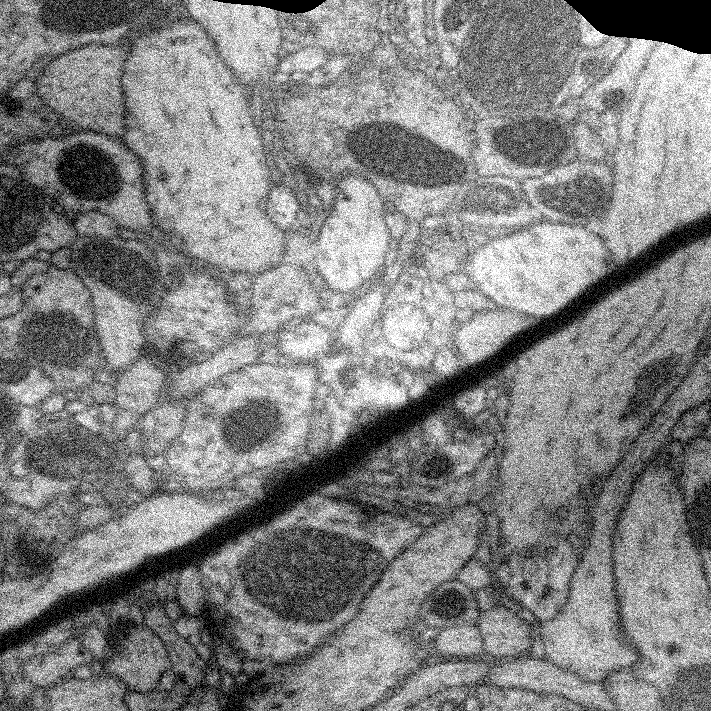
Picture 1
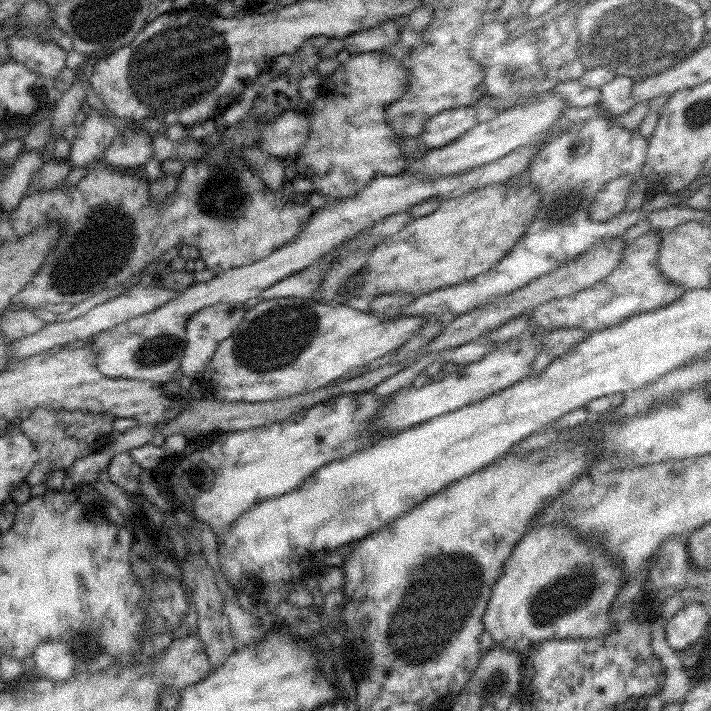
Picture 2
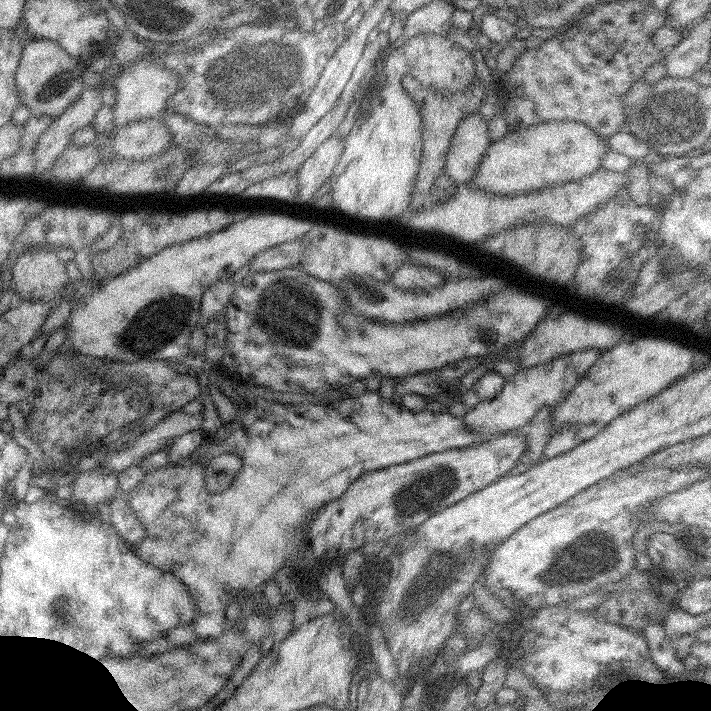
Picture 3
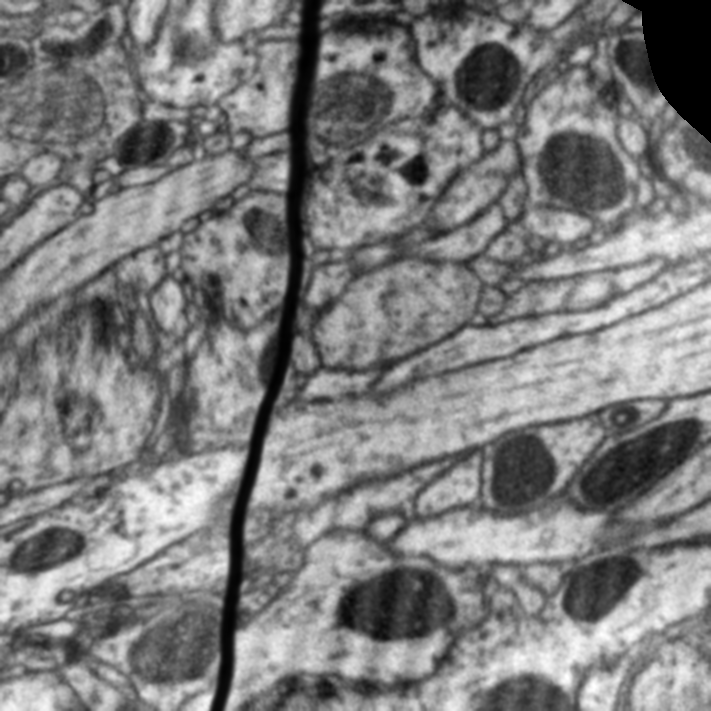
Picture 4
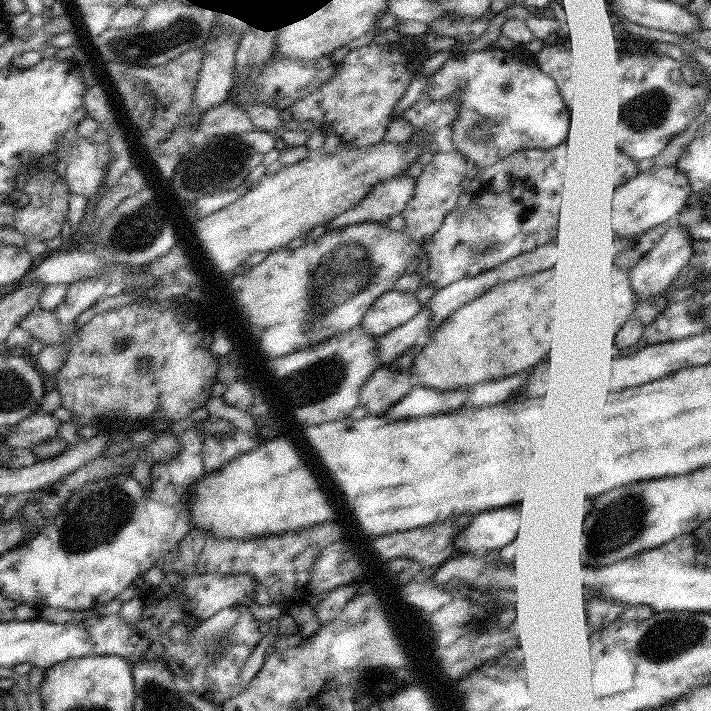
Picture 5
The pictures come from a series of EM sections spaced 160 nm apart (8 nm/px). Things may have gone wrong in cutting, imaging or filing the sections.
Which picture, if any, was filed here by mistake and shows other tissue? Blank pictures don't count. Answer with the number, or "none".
1

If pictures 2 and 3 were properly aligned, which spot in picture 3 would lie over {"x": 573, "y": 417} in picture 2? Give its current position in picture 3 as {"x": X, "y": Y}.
{"x": 563, "y": 449}

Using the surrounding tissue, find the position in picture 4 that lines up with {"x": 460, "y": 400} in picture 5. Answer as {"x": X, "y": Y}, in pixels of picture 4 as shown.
{"x": 380, "y": 369}

